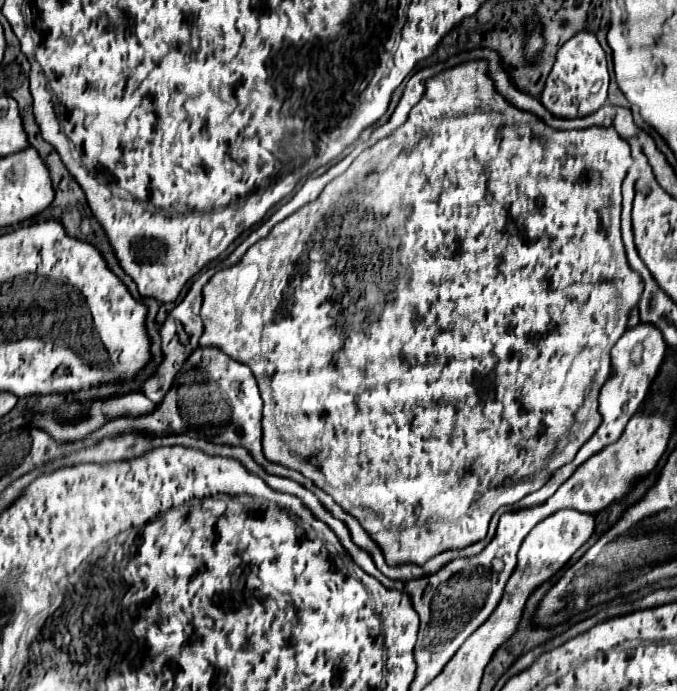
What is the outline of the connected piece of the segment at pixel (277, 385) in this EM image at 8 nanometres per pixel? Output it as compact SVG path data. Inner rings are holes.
M481 60L461 62L429 78L427 90L411 110L409 120L391 136L367 148L337 176L339 202L333 206L335 220L329 234L321 234L319 240L309 244L307 256L303 258L303 272L291 278L291 290L283 290L275 248L269 252L275 242L263 242L261 258L255 258L257 252L255 246L251 246L235 266L215 272L203 288L203 336L199 344L219 346L229 356L247 356L245 364L255 370L263 410L267 410L267 418L261 418L265 458L313 480L313 484L327 492L347 514L359 520L391 566L399 562L423 564L443 550L463 548L485 538L491 516L501 506L539 490L557 468L575 458L579 448L601 424L597 398L609 376L609 352L627 328L629 310L639 302L641 280L639 274L627 266L619 232L621 182L631 162L629 144L619 138L615 128L551 130L539 118L511 108L495 92L487 64ZM337 298L347 298L347 306L337 310ZM403 356L431 356L433 362L423 366L423 362L409 362ZM423 470L439 470L439 474L427 474L427 478L423 478Z

